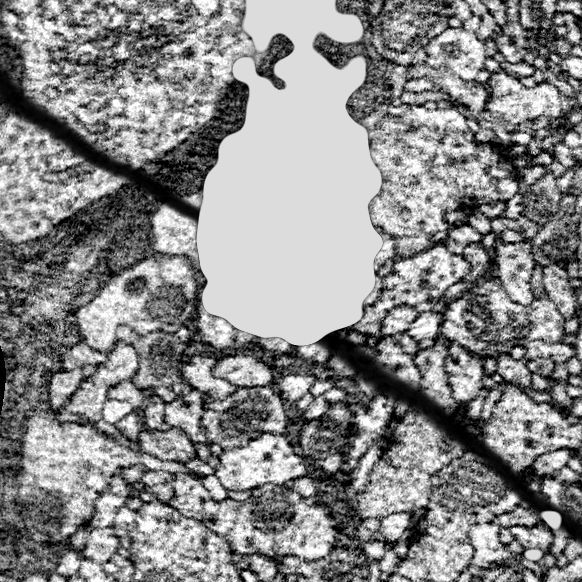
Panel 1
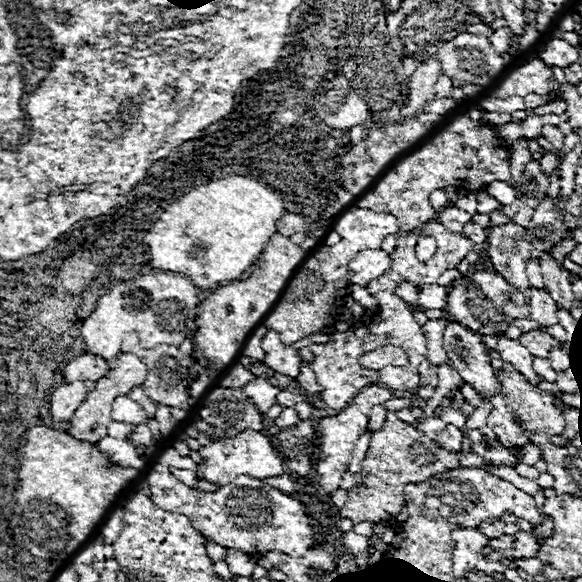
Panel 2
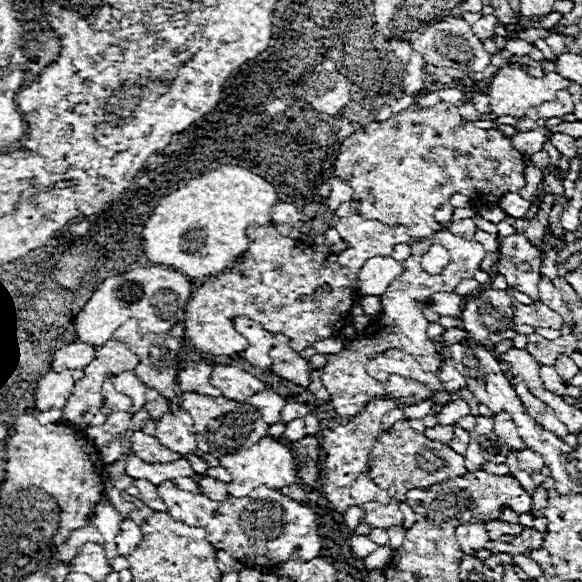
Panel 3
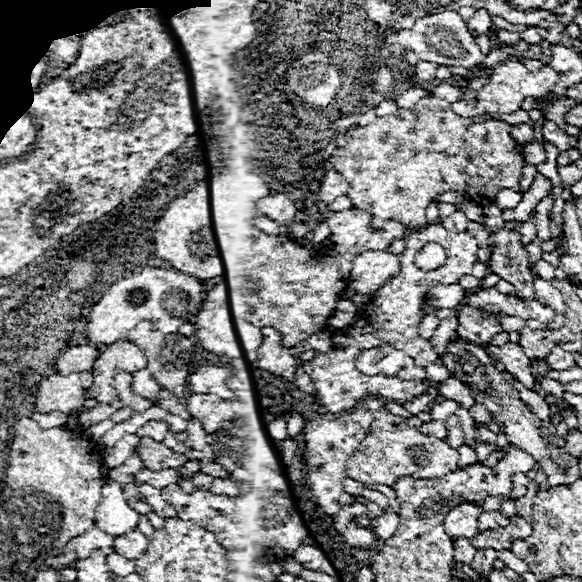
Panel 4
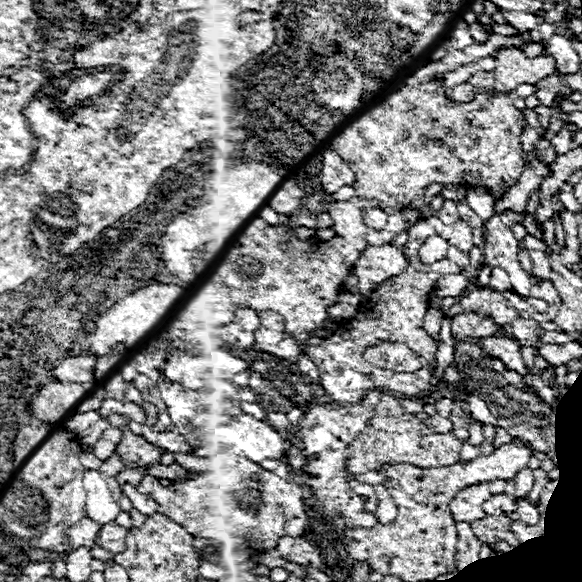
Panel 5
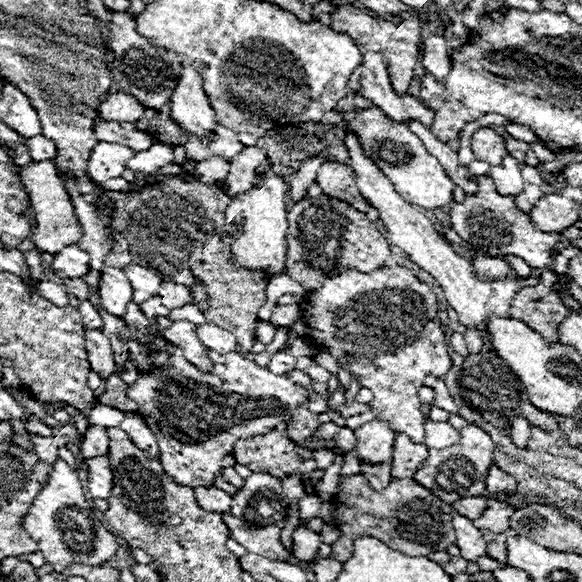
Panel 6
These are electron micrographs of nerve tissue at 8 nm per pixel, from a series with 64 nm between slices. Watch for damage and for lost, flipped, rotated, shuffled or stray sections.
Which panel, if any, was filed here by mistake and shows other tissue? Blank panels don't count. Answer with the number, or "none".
6

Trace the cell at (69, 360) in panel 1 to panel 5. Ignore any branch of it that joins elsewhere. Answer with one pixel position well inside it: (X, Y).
(80, 370)

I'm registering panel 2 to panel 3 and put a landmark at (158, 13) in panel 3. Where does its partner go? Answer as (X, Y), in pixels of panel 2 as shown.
(165, 19)

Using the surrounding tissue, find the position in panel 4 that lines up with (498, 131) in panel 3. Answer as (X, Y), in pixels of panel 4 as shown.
(492, 126)

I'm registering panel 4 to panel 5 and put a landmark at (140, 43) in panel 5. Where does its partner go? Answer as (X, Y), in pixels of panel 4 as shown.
(150, 30)

